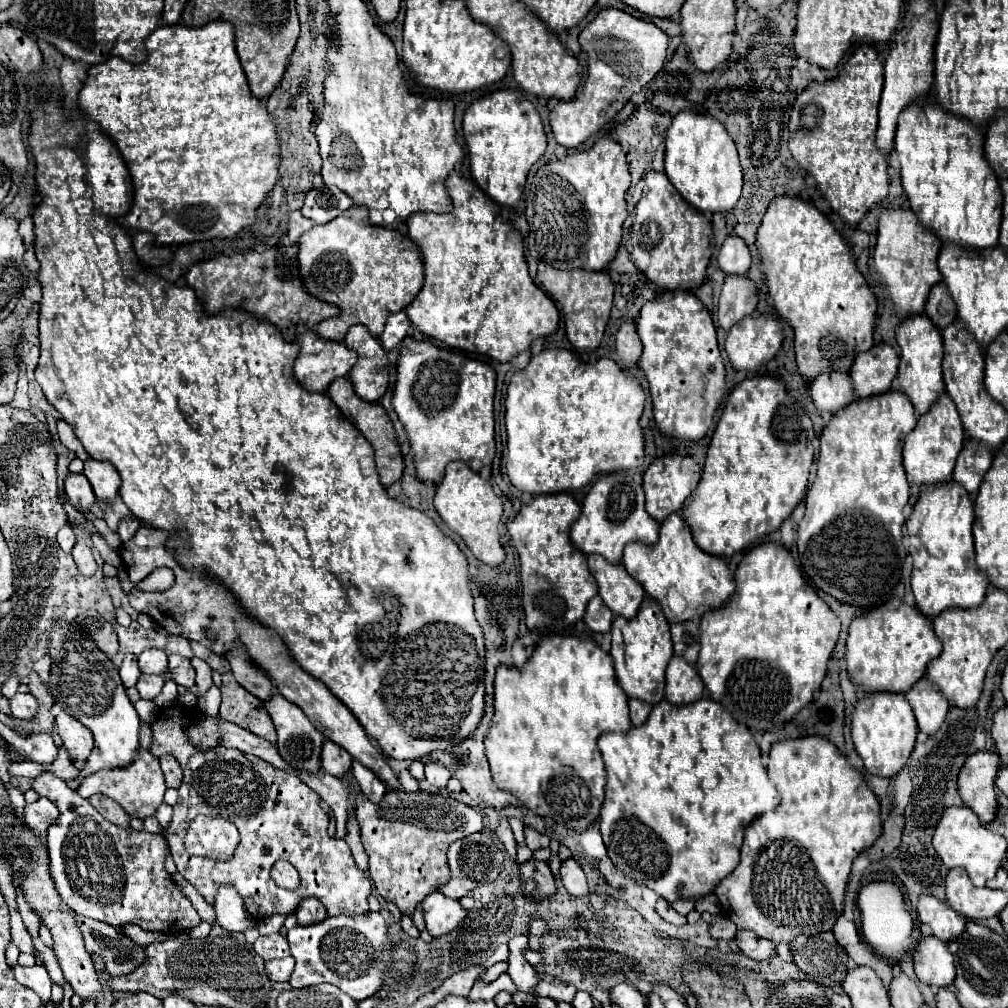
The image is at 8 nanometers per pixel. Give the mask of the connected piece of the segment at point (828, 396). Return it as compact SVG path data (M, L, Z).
M827 370L811 382L811 396L821 414L835 414L853 402L853 382L839 370Z

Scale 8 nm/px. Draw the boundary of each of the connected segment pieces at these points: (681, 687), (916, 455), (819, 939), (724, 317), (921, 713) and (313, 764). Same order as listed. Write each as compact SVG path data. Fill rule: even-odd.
M673 656L667 666L667 688L665 698L673 704L691 704L705 692L705 684L697 674L695 666Z
M943 394L933 402L929 408L929 414L919 416L917 426L911 430L909 436L905 436L903 444L903 466L907 472L907 478L911 478L921 490L925 490L931 484L947 482L953 474L955 460L963 448L965 442L965 430L961 426L961 418L957 414L957 406L953 406L953 400L949 394Z
M821 932L807 938L803 946L789 944L793 962L811 978L827 976L835 982L843 982L847 974L847 952L837 944L833 932Z
M729 274L719 298L719 326L729 330L735 322L755 312L757 306L757 286L747 274Z
M923 676L921 682L917 682L917 686L913 686L913 690L909 690L909 694L905 696L915 712L919 730L923 730L925 734L935 734L949 710L949 702L941 694L941 690L937 690L937 686L933 686L929 678Z
M279 692L273 694L273 698L269 698L269 702L263 702L263 706L265 706L265 710L269 712L269 716L275 724L275 730L277 730L277 736L279 736L279 740L277 740L279 754L297 770L319 772L321 770L321 746L323 746L325 736L309 722L305 712L297 704L283 698Z

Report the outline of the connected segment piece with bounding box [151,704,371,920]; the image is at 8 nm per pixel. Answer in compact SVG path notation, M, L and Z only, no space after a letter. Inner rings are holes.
M173 704L161 708L157 718L151 722L151 754L155 758L171 754L183 768L183 784L179 788L179 802L175 806L175 820L165 832L173 860L177 864L177 872L189 884L193 884L211 906L215 904L217 888L231 884L255 920L267 918L271 914L293 914L299 902L307 896L321 900L329 916L367 914L371 880L363 870L355 866L347 842L329 838L329 816L319 806L321 798L295 774L277 770L261 758L253 758L245 752L225 746L217 746L213 750L197 750L187 736L187 726L193 723L190 718L195 713L196 709ZM181 798L185 798L187 806L181 806ZM197 814L221 816L237 826L241 840L233 858L225 862L213 862L181 856L181 838L185 836L191 818ZM279 858L289 860L297 868L301 876L297 890L279 888L271 880L271 866Z

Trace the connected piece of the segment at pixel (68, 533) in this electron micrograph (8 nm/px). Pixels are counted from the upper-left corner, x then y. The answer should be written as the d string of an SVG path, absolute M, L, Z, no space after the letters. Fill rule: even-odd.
M69 524L59 530L57 542L59 542L59 546L61 546L65 552L71 552L71 548L73 548L73 544L75 544L75 532L73 532L73 528L71 528Z

